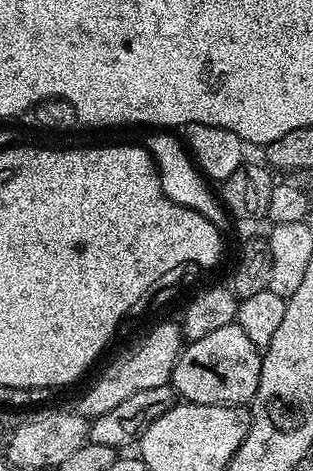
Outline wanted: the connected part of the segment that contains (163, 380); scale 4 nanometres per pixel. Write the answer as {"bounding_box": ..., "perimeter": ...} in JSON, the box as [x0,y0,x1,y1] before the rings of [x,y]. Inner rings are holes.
{"bounding_box":[79,322,182,420],"perimeter":[[[160,322],[125,358],[112,362],[105,368],[104,374],[96,378],[96,383],[80,398],[79,413],[91,420],[102,416],[102,412],[110,412],[110,408],[122,404],[134,392],[146,392],[146,388],[158,388],[171,383],[172,369],[180,358],[182,349],[182,330],[172,322]]]}

